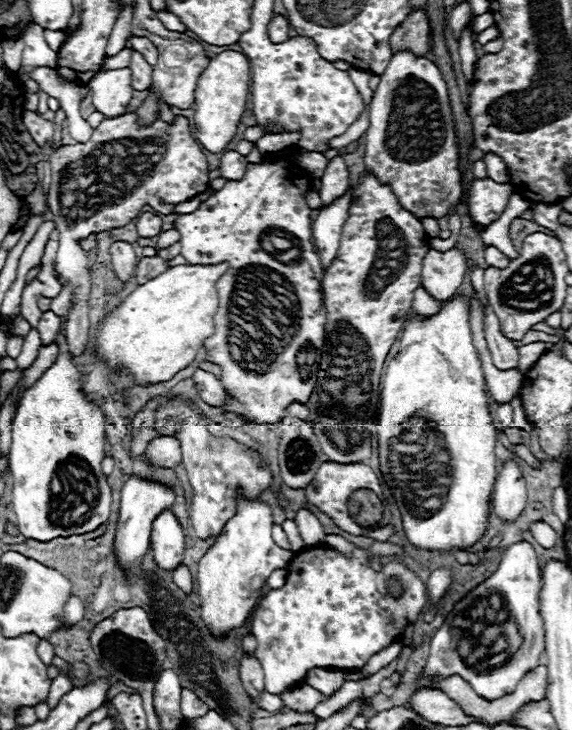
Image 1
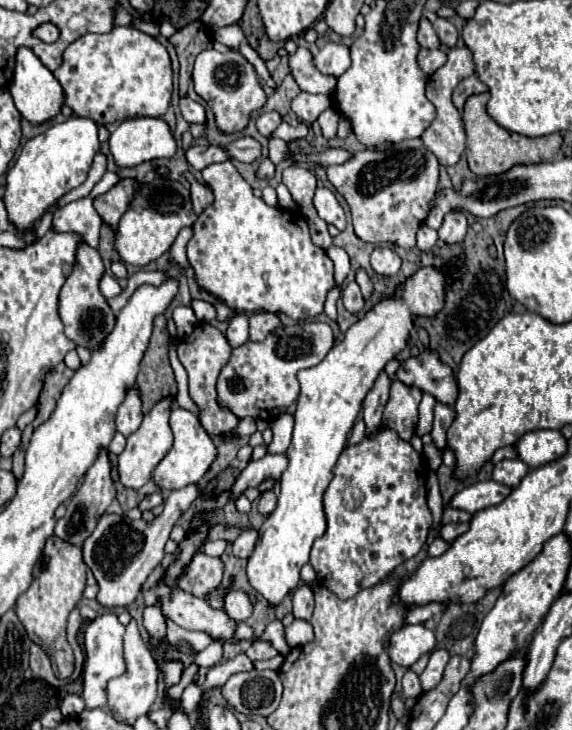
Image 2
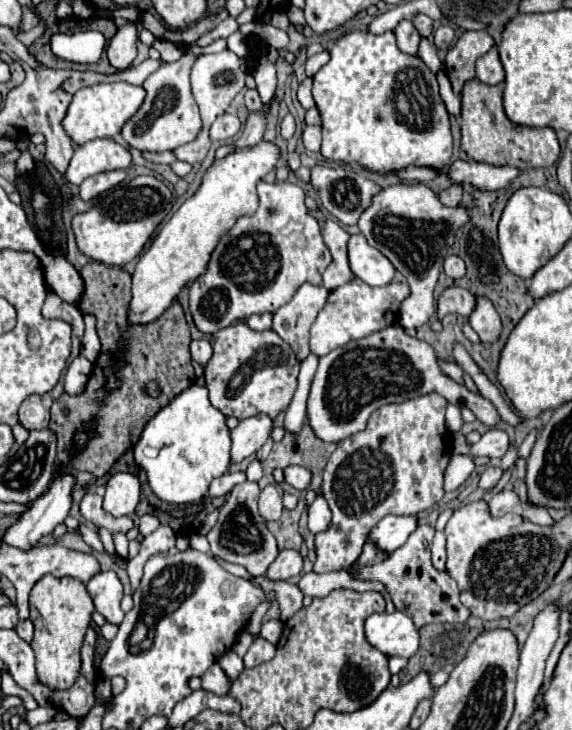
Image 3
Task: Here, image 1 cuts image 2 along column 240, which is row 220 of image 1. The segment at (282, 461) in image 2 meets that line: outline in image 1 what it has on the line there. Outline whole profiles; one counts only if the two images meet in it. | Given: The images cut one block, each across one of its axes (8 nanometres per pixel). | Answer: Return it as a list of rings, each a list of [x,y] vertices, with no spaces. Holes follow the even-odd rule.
[[[476,178],[468,190],[468,214],[476,224],[488,226],[504,212],[510,196],[510,184],[498,184],[490,178]]]

